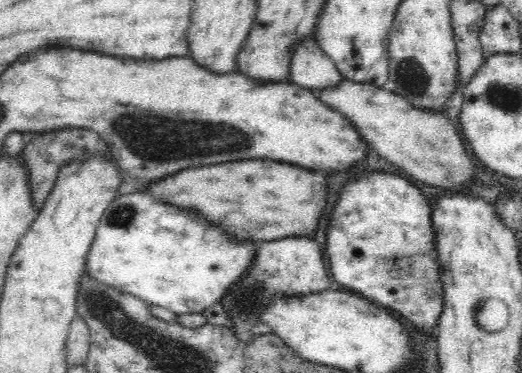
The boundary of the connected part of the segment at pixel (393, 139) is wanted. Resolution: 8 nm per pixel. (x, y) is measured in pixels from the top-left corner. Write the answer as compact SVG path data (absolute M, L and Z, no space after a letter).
M346 78L333 87L314 93L319 101L354 125L369 149L378 151L380 157L398 165L414 179L444 191L464 188L476 177L476 161L468 157L458 129L442 112L414 108L408 100L394 92Z

